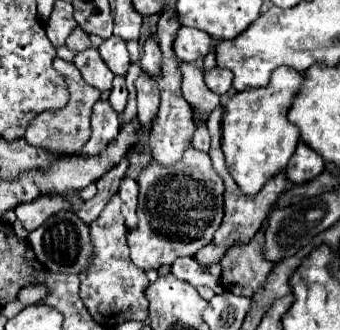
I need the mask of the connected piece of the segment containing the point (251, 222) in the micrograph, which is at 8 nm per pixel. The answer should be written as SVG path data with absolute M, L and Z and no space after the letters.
M219 105L219 107L213 111L213 115L209 115L207 127L209 127L209 135L211 135L209 157L211 157L211 161L213 161L213 169L217 171L217 175L219 175L219 177L223 179L223 183L225 183L225 193L223 193L225 217L223 217L223 221L221 221L221 227L217 229L213 241L211 241L209 245L205 245L205 247L195 255L195 259L197 259L199 263L219 263L221 255L223 255L233 243L247 243L247 241L257 233L257 229L261 227L261 223L263 223L265 215L269 213L271 205L273 205L273 203L277 201L277 197L285 191L285 185L287 185L287 181L289 181L287 175L285 175L285 171L281 171L281 173L277 173L275 177L271 177L255 197L245 195L245 193L239 189L239 185L235 183L235 179L231 177L231 173L229 173L229 169L227 169L227 165L225 165L225 159L223 159L223 151L221 151L221 117L223 117L223 107Z

